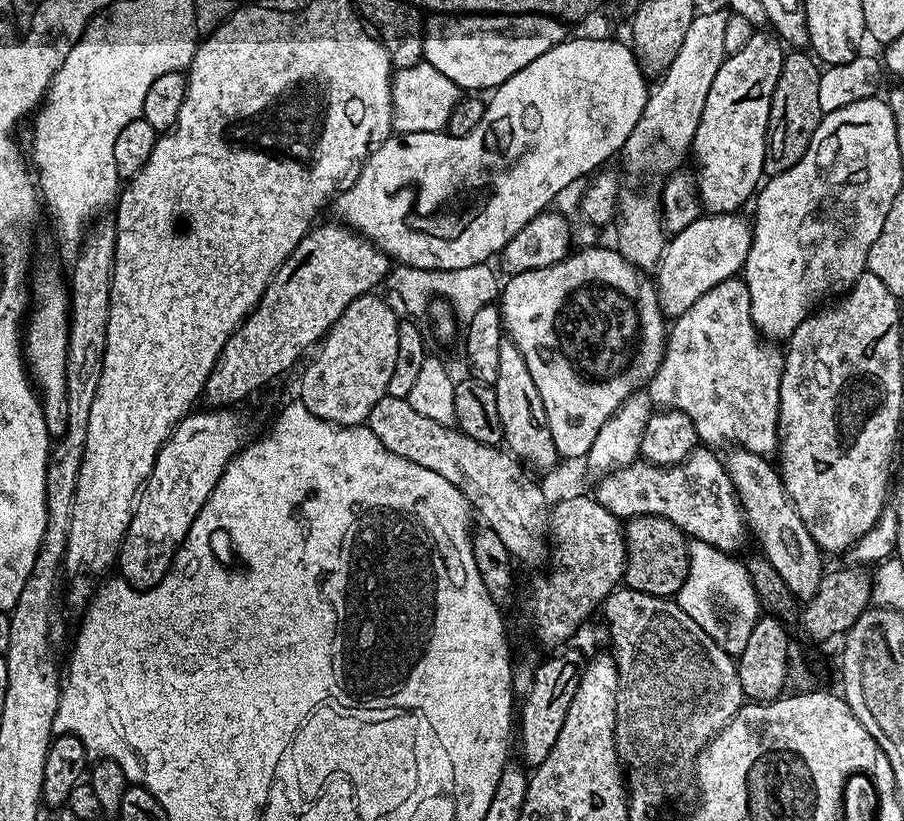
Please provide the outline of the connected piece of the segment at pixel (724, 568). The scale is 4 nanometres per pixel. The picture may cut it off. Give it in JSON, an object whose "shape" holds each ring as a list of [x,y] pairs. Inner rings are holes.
{"shape":[[[691,539],[688,543],[688,576],[683,583],[682,590],[676,593],[674,599],[680,609],[684,610],[694,622],[698,623],[707,633],[717,637],[720,626],[720,618],[716,614],[717,600],[734,614],[728,638],[724,645],[728,653],[734,658],[739,657],[750,630],[758,621],[762,605],[757,591],[754,590],[753,580],[749,576],[747,565],[735,555],[718,550],[709,543]]]}

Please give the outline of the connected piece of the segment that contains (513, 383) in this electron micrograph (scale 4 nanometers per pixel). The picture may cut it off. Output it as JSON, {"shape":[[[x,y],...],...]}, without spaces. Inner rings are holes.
{"shape":[[[505,338],[502,342],[498,378],[494,387],[507,451],[525,465],[533,464],[534,467],[543,470],[554,468],[558,463],[558,457],[554,446],[554,434],[550,434],[550,418],[546,418],[546,406],[542,406],[542,394],[538,394],[538,386],[534,386],[534,378],[530,378],[526,358],[522,358],[522,350],[518,350],[513,340]]]}

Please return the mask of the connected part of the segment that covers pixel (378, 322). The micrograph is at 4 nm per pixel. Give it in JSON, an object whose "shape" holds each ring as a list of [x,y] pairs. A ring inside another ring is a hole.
{"shape":[[[380,294],[360,296],[350,302],[320,341],[317,356],[307,361],[308,369],[298,392],[306,410],[345,430],[351,430],[355,424],[363,425],[370,410],[374,410],[374,402],[388,395],[390,374],[394,374],[394,361],[398,359],[400,321],[401,317]]]}

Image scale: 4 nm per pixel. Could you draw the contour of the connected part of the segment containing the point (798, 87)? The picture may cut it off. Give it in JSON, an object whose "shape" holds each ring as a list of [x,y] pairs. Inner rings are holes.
{"shape":[[[792,50],[782,62],[782,74],[778,74],[778,86],[774,86],[774,98],[770,102],[768,119],[768,155],[764,158],[764,176],[771,178],[790,170],[806,154],[814,130],[818,130],[820,117],[824,115],[818,104],[818,86],[821,65],[807,51]]]}

